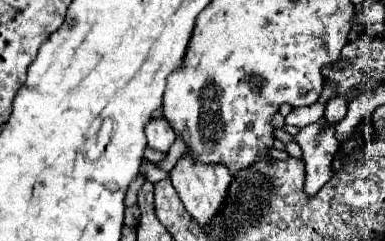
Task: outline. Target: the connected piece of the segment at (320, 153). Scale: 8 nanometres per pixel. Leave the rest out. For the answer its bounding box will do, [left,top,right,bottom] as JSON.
[274,117,339,195]

